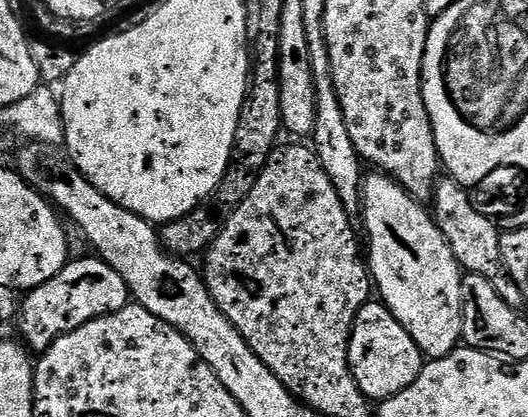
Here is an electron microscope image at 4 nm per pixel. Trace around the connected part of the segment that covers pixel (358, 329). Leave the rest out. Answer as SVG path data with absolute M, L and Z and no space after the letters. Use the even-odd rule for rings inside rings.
M379 301L367 302L357 313L347 356L361 393L371 401L382 401L401 393L401 389L409 389L423 371L425 362L425 356L413 337L409 337L393 313L389 313L389 309Z

